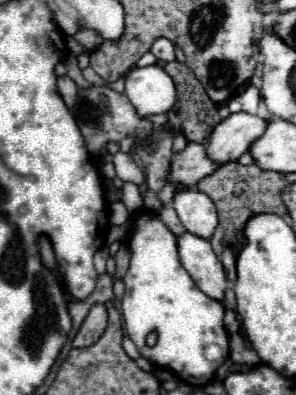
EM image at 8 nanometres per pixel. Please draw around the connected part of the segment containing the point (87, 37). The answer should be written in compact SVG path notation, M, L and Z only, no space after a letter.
M81 29L81 31L77 31L75 39L77 39L87 51L93 51L93 49L97 49L97 47L103 43L103 39L101 39L95 31L91 31L91 29Z

